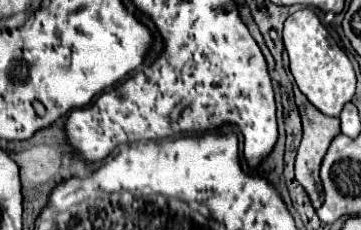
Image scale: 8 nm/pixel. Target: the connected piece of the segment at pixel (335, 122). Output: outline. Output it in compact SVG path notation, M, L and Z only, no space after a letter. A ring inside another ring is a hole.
M295 89L295 103L301 111L301 121L303 121L303 139L297 151L297 159L295 159L295 179L303 185L303 189L307 191L311 205L315 209L319 209L323 205L323 195L321 195L321 181L319 181L319 167L321 167L321 159L327 151L327 145L333 141L333 137L337 137L341 133L339 129L339 119L335 117L325 117L323 113L317 113L317 109L313 109L313 105L309 105L309 101L305 101L305 95L301 95L299 89Z

